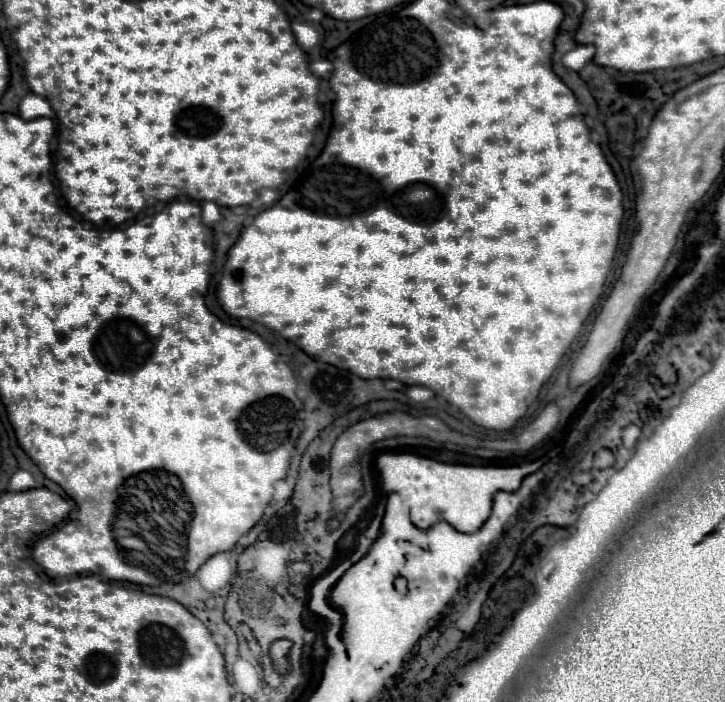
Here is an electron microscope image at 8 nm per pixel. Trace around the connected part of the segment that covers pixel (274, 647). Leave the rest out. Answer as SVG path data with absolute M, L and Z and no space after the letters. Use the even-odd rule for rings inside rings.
M276 639L276 641L270 643L272 667L274 667L274 671L280 673L280 675L288 675L288 673L292 671L290 649L292 649L292 641L290 641L290 639Z

